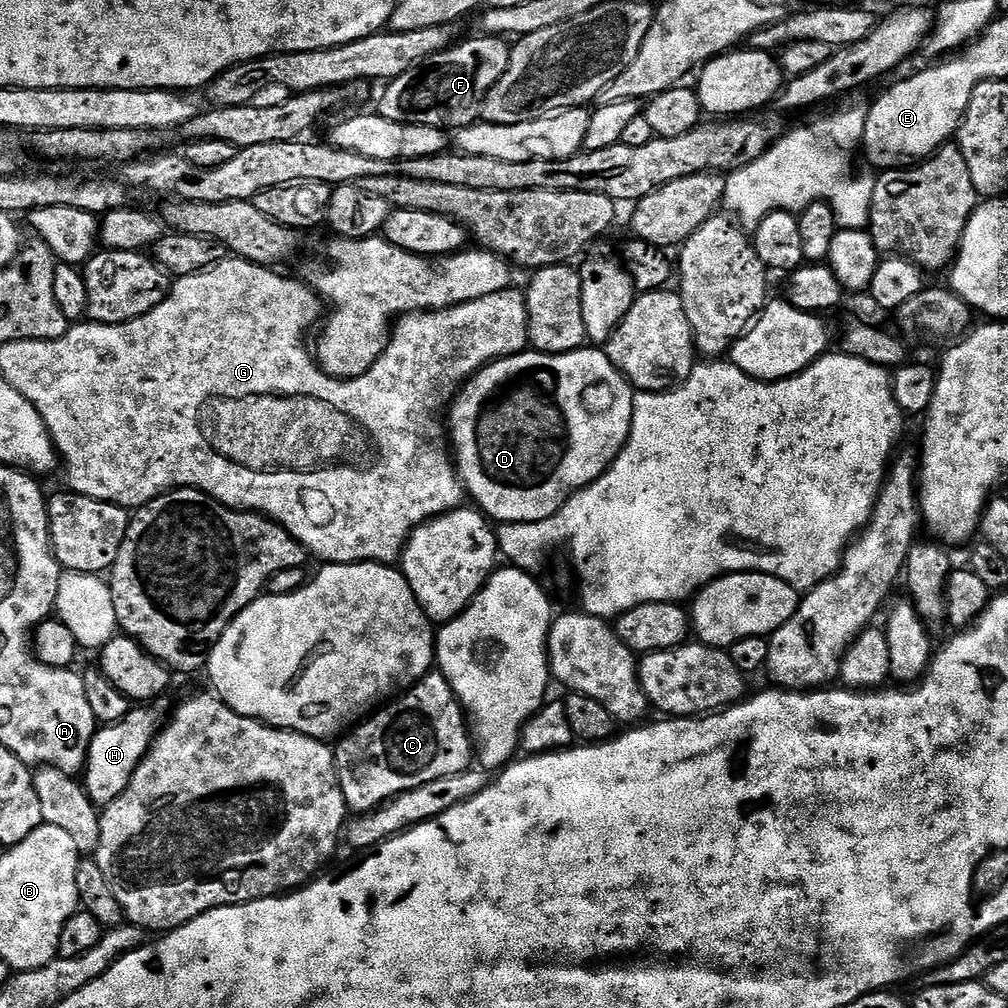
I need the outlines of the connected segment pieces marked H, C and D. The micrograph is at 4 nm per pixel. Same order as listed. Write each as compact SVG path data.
M136 706L126 714L124 720L117 724L101 727L90 742L88 765L82 773L82 783L88 797L97 806L114 802L126 786L130 786L130 778L134 778L134 770L144 761L144 756L152 746L161 727L162 719L152 706Z
M439 670L429 672L406 694L357 723L340 742L334 748L336 773L344 800L356 814L373 812L398 794L434 782L434 778L458 774L474 760L466 713Z
M585 346L573 352L563 352L555 356L549 352L525 350L517 356L507 356L501 360L493 360L480 369L450 405L450 448L454 453L456 470L460 481L464 483L465 493L471 503L483 512L489 521L500 524L529 524L542 522L555 516L558 509L566 503L569 496L588 488L618 458L624 443L632 429L632 411L634 410L634 389L627 378L610 362L607 351L596 346Z

